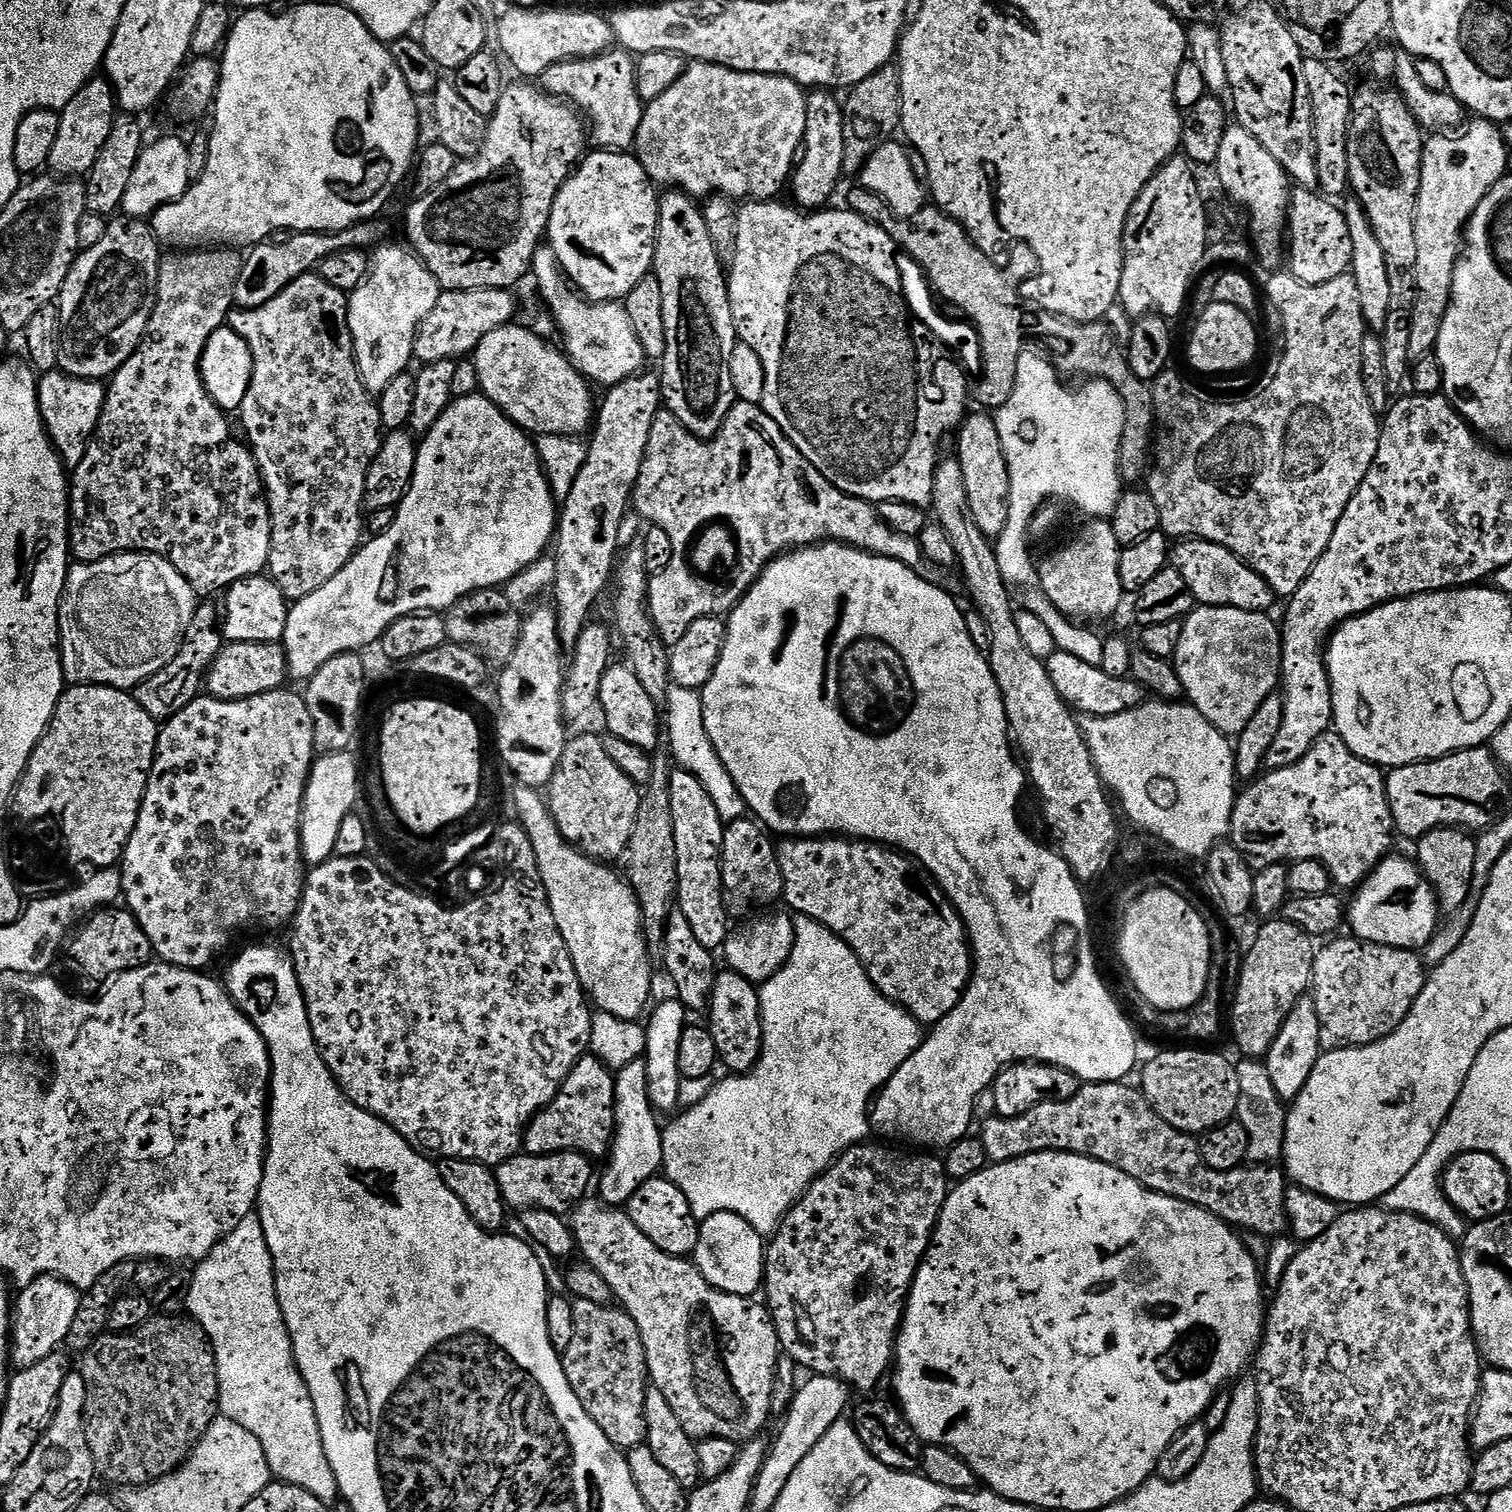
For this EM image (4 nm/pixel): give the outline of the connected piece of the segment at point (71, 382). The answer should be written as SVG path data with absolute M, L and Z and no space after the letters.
M59 370L43 373L39 377L36 389L44 428L52 439L65 469L74 470L80 465L82 458L86 458L86 450L90 446L96 427L100 425L108 389L101 381L74 378Z

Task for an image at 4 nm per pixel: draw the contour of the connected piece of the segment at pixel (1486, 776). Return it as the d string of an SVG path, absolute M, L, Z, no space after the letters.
M1491 747L1467 748L1439 756L1433 760L1419 760L1416 764L1407 764L1393 768L1386 776L1386 794L1390 802L1392 826L1397 833L1409 836L1412 842L1435 828L1461 827L1465 830L1483 830L1491 828L1500 819L1508 800L1509 777L1496 761Z

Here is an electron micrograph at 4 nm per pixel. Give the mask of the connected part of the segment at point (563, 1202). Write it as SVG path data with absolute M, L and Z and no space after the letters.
M555 1152L549 1156L530 1156L517 1154L511 1156L506 1162L495 1165L494 1171L498 1178L498 1186L502 1190L502 1198L509 1209L523 1210L525 1208L537 1208L568 1214L568 1211L583 1198L588 1192L588 1187L593 1187L594 1172L592 1176L592 1164L589 1157L582 1152Z

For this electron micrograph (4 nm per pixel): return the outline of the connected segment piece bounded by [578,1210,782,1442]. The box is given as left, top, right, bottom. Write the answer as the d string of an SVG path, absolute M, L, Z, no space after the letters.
M604 1211L608 1212L584 1212L581 1214L580 1232L578 1228L578 1252L584 1255L581 1257L591 1268L598 1270L598 1274L602 1274L602 1278L606 1278L606 1286L610 1286L619 1307L628 1312L630 1318L634 1318L634 1322L642 1334L642 1346L646 1350L651 1387L662 1390L666 1402L670 1402L674 1414L678 1414L678 1422L682 1422L682 1430L686 1430L686 1434L690 1434L693 1440L697 1442L706 1440L709 1436L737 1442L759 1437L761 1435L759 1432L763 1430L764 1423L767 1422L768 1415L772 1412L772 1391L776 1388L776 1363L779 1362L780 1356L782 1360L780 1339L776 1333L771 1312L761 1301L759 1304L759 1299L726 1294L722 1290L710 1286L710 1282L706 1282L706 1278L702 1278L702 1274L696 1269L696 1265L691 1259L683 1256L671 1256L662 1250L658 1250L658 1246L654 1246L654 1242L650 1242L650 1238L646 1238L646 1234L642 1234L642 1230L638 1230L638 1226L634 1226L634 1222L628 1217L627 1211Z

